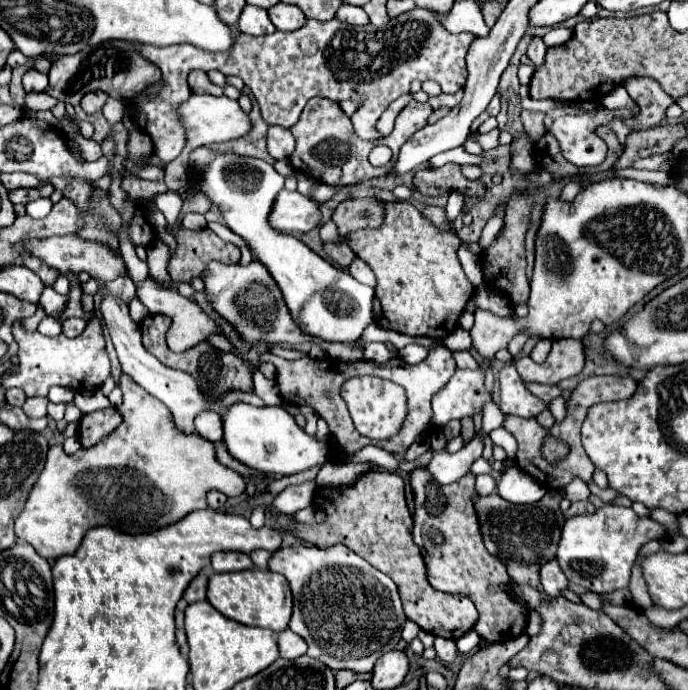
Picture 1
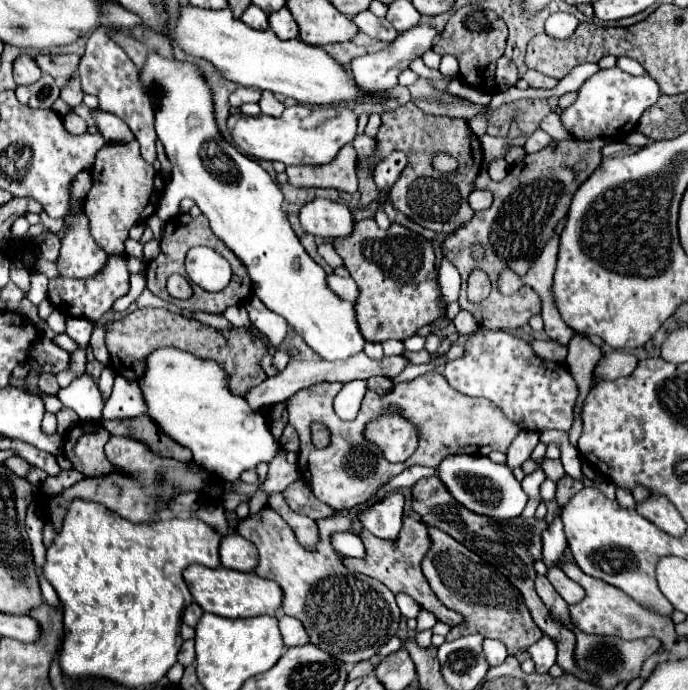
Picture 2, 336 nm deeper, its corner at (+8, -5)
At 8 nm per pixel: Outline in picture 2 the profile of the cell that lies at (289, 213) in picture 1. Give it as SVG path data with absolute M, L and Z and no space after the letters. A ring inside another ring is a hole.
M315 198L313 202L307 202L299 212L299 220L305 232L327 240L347 238L355 228L355 220L349 208L343 202L333 202L325 198Z

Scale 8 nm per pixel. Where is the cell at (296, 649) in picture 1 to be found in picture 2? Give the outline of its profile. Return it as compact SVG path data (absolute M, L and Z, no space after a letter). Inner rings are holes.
M283 616L279 620L279 628L281 628L281 634L283 634L283 640L285 640L285 646L303 646L309 642L309 636L303 628L303 624L297 620L297 618L289 618L289 616Z

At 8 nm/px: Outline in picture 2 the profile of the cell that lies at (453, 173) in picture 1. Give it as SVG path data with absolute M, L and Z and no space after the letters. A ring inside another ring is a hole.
M413 102L399 106L395 110L383 112L383 124L377 134L377 150L373 156L363 158L357 168L359 176L359 192L361 204L377 202L379 190L373 180L373 170L379 164L379 158L387 158L393 150L401 150L407 156L407 166L401 172L401 178L389 190L389 202L397 212L411 218L415 224L429 228L433 232L451 234L461 228L465 222L471 220L473 210L469 208L467 196L475 190L475 178L481 170L481 142L469 130L469 124L461 118L447 118L447 116L429 116L421 112ZM451 146L461 146L461 156L453 152ZM445 152L457 160L455 172L439 172L433 168L433 154ZM441 214L441 216L439 216Z

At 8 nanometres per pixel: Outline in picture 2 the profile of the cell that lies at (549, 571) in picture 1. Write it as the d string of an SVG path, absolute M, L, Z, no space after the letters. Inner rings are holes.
M557 514L557 518L543 530L543 562L547 566L557 564L565 548L567 548L567 538L563 532L561 516Z

